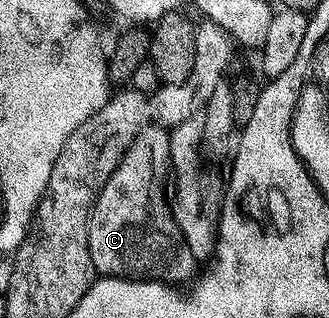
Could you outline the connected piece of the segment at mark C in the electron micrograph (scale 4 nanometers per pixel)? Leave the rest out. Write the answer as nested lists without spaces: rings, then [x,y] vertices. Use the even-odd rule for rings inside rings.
[[[149,122],[138,131],[129,144],[125,157],[119,162],[111,178],[107,178],[107,182],[95,198],[93,208],[89,212],[89,229],[87,230],[87,246],[91,250],[94,273],[101,276],[183,282],[181,280],[187,276],[194,275],[193,267],[198,267],[199,261],[191,254],[183,234],[173,221],[173,213],[167,203],[167,192],[161,189],[164,184],[167,184],[167,177],[171,172],[169,132],[161,128],[164,127],[160,123]]]

